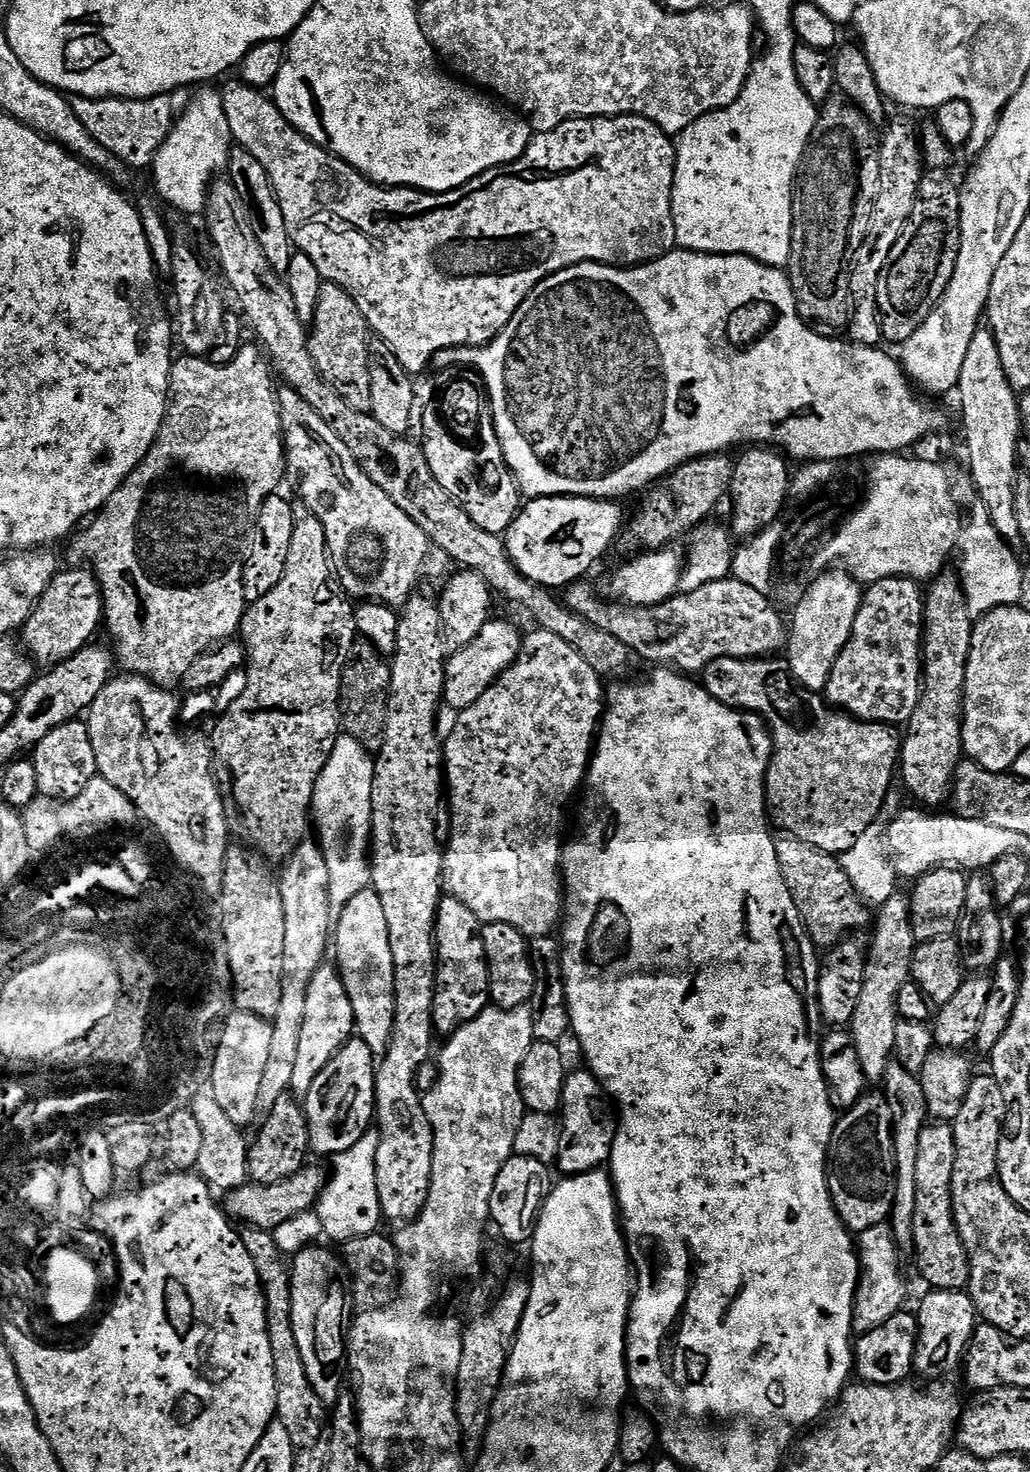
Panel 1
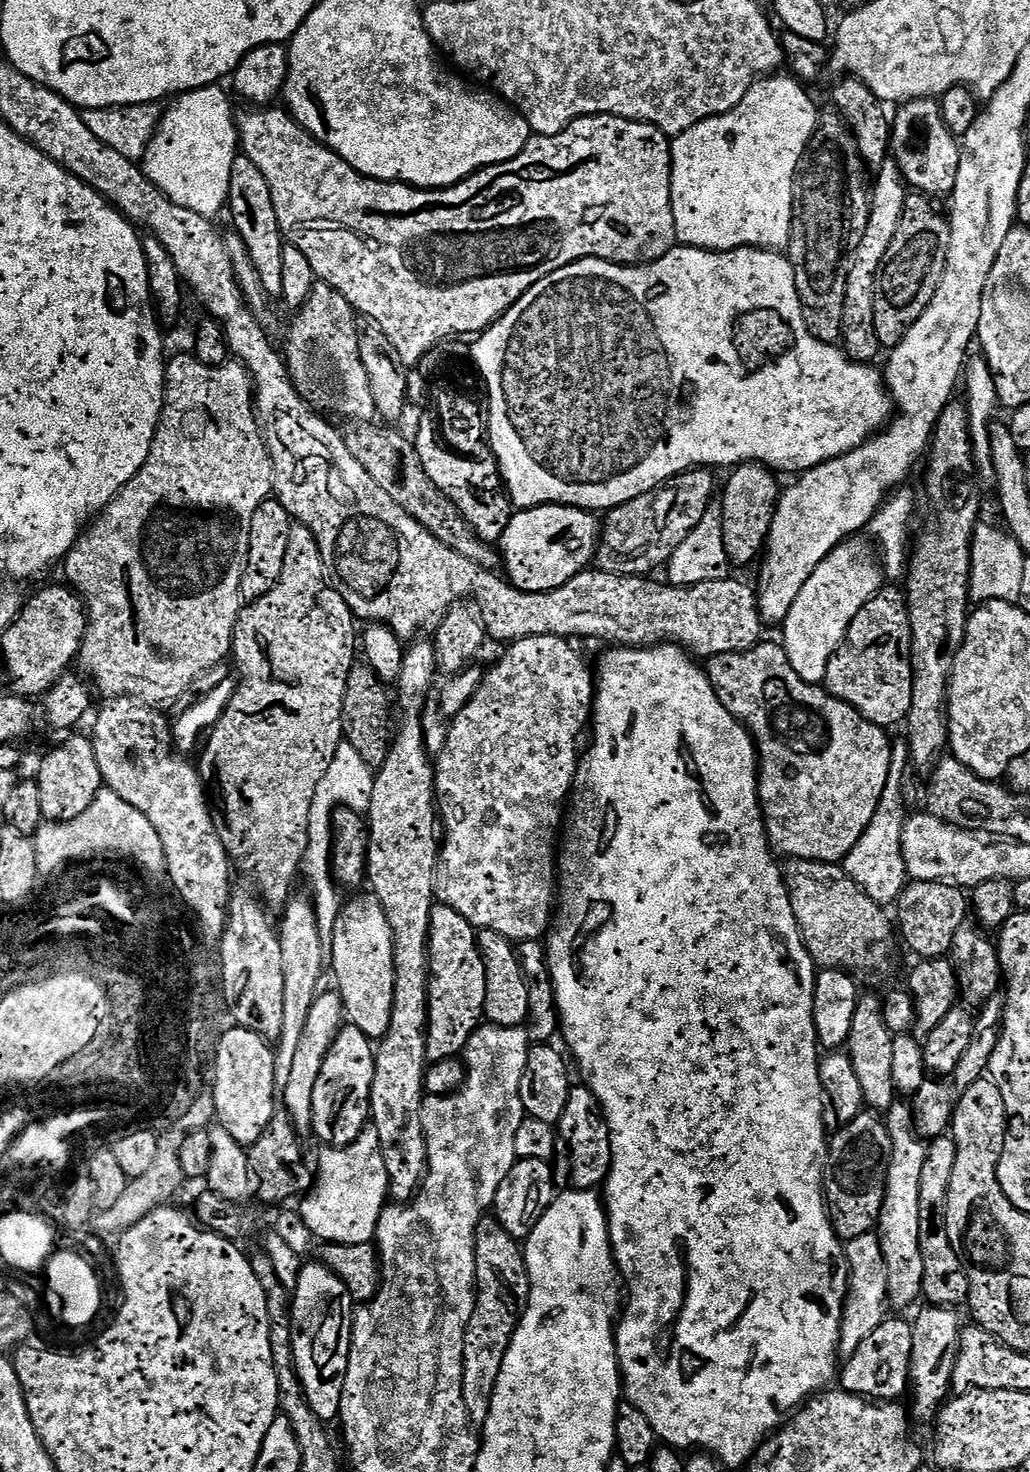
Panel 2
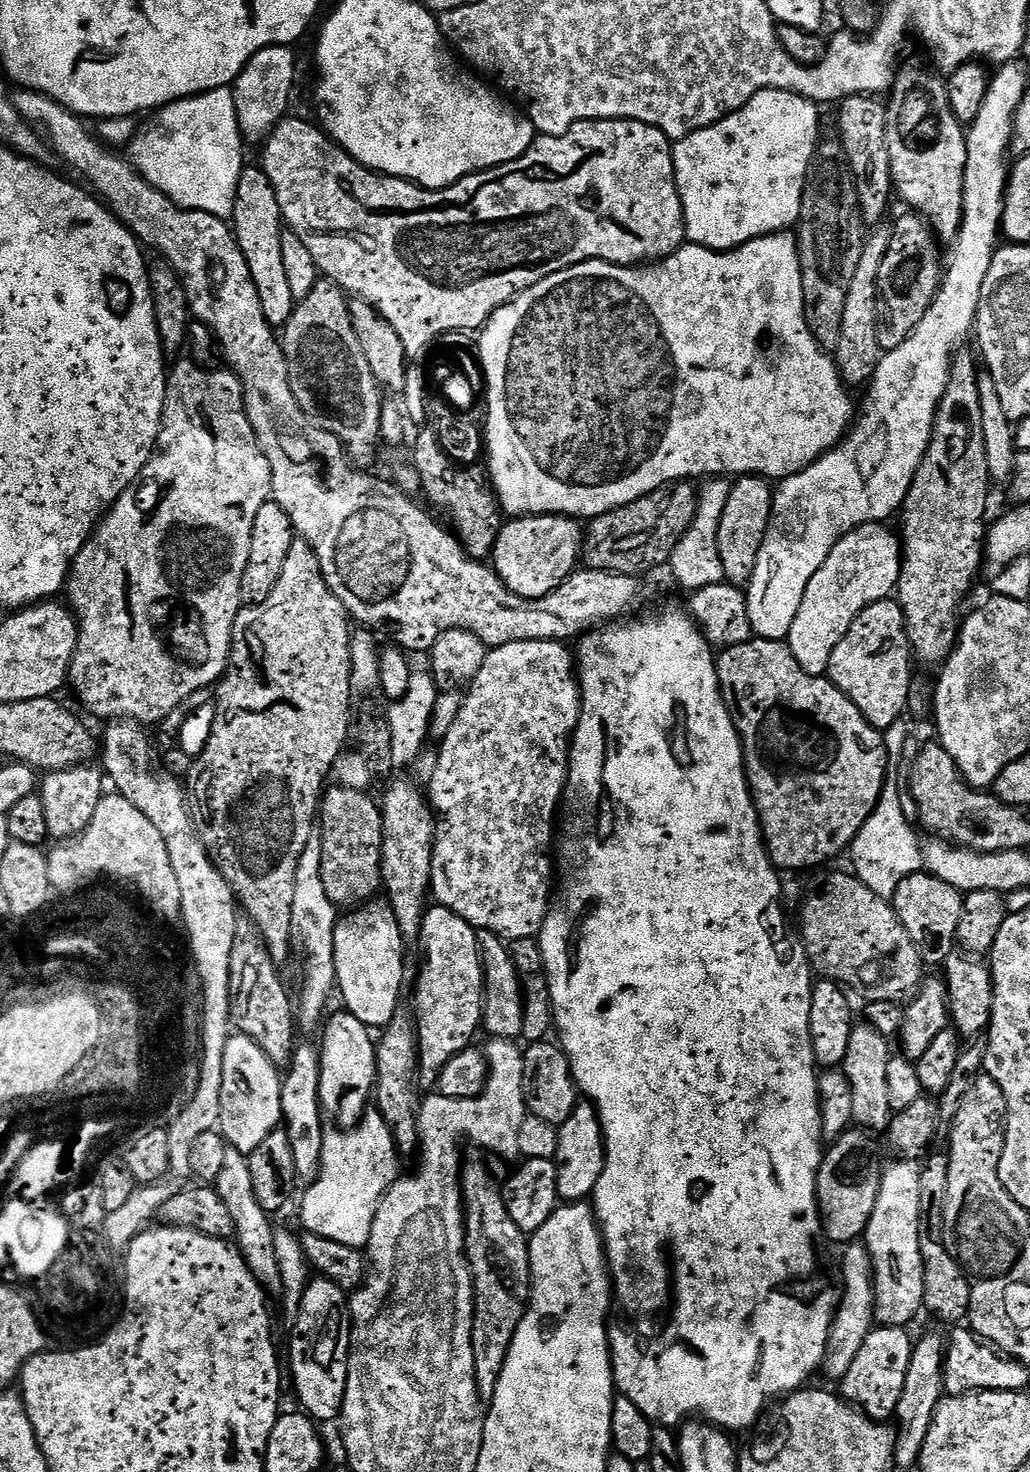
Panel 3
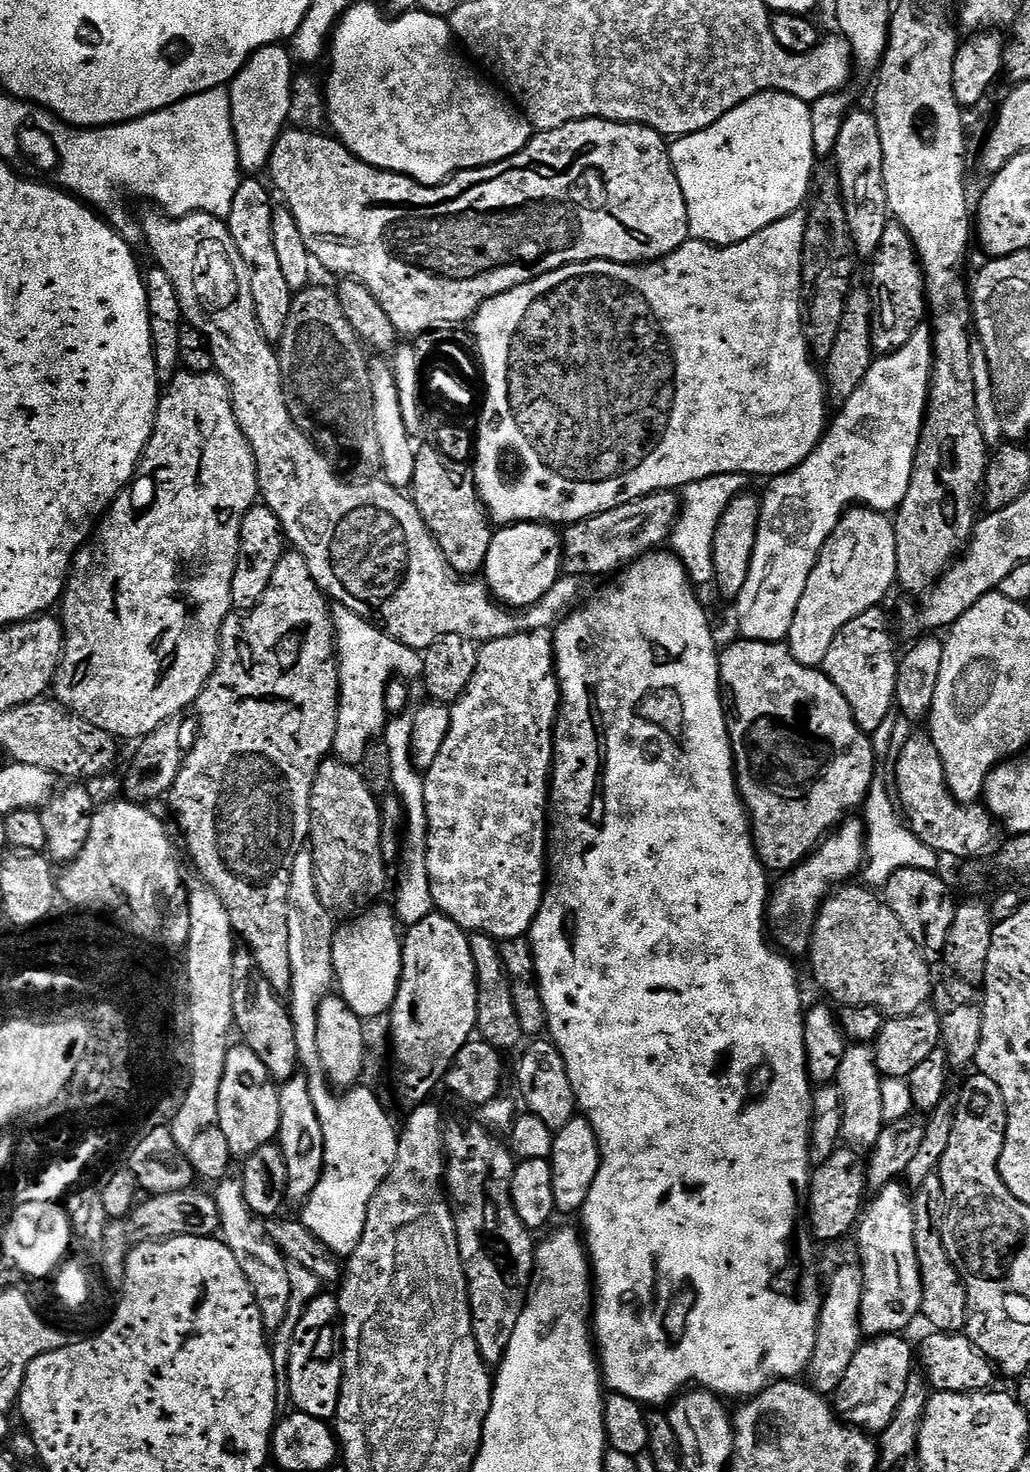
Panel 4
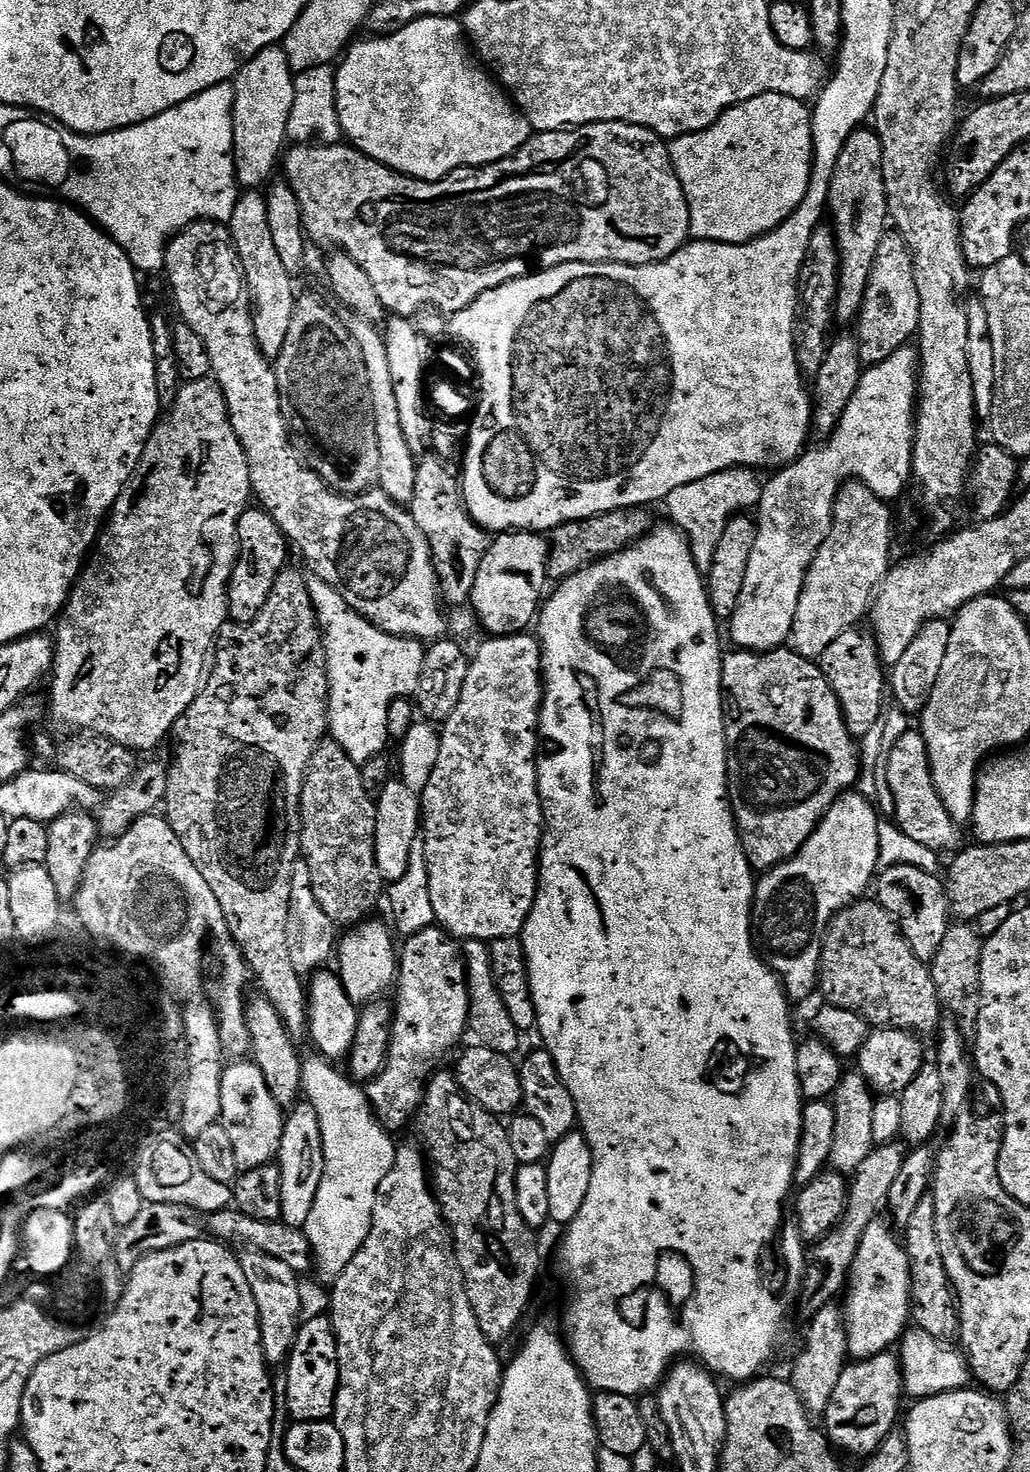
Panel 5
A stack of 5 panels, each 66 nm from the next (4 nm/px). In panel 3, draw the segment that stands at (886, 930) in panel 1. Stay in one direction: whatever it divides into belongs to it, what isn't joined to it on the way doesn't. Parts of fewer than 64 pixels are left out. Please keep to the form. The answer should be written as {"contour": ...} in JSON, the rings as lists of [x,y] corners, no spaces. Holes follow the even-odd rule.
{"contour":[[[867,1022],[857,1023],[850,1034],[850,1047],[846,1050],[846,1058],[842,1065],[842,1071],[850,1082],[850,1094],[854,1094],[853,1121],[873,1134],[887,1133],[888,1123],[892,1121],[894,1115],[889,1101],[889,1083],[886,1082],[887,1064],[894,1052],[893,1049],[888,1049],[888,1044],[890,1044],[889,1037],[878,1034],[878,1030],[874,1030]]]}

